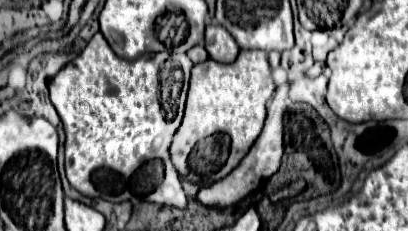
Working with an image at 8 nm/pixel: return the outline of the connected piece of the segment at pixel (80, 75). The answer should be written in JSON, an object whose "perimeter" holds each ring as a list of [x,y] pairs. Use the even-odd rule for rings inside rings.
{"perimeter":[[[98,32],[86,44],[82,54],[52,78],[50,100],[58,110],[66,132],[66,178],[80,194],[88,198],[102,198],[108,202],[144,198],[144,186],[158,184],[130,182],[134,172],[150,160],[160,160],[170,172],[168,146],[176,126],[172,120],[166,120],[160,104],[160,66],[166,62],[166,58],[168,54],[144,54],[136,60],[118,58],[106,38]]]}

